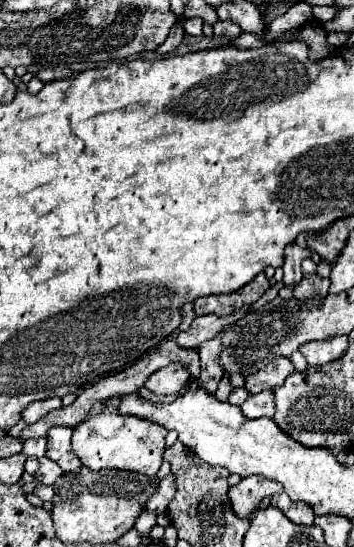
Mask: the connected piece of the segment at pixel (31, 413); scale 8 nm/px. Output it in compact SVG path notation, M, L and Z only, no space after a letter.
M48 398L48 400L44 400L44 402L34 402L34 404L30 404L30 406L26 406L26 408L22 410L22 420L24 420L26 424L38 422L38 420L40 420L42 416L46 416L50 410L60 408L60 406L62 406L60 398Z

